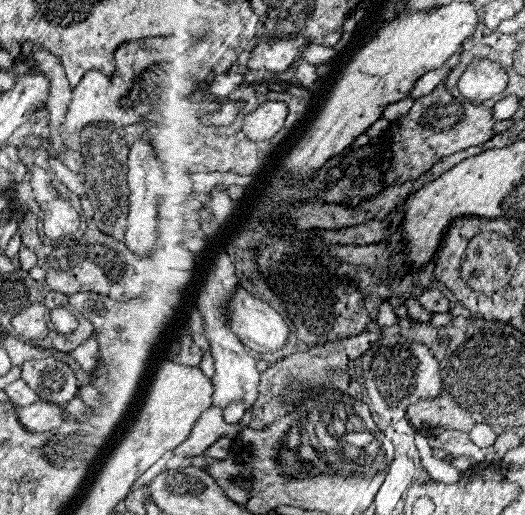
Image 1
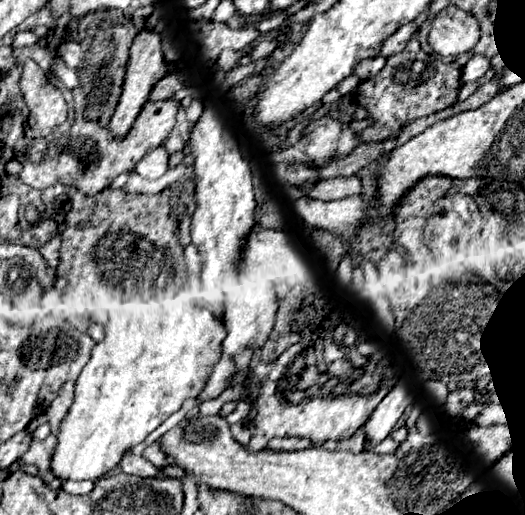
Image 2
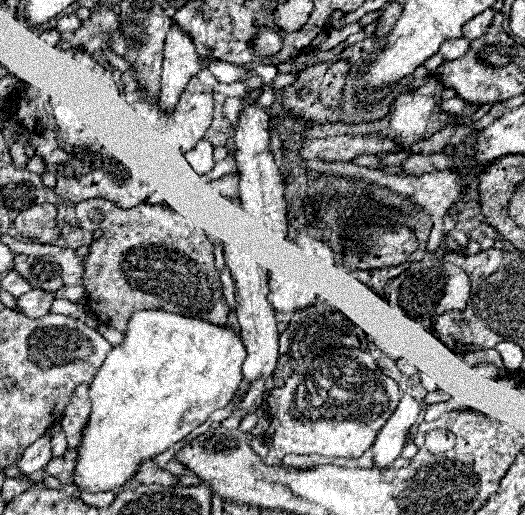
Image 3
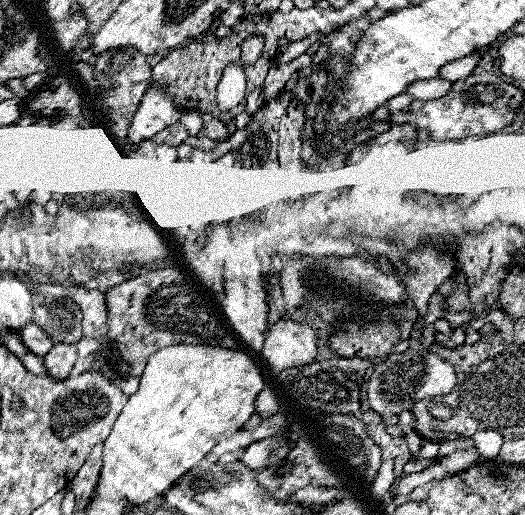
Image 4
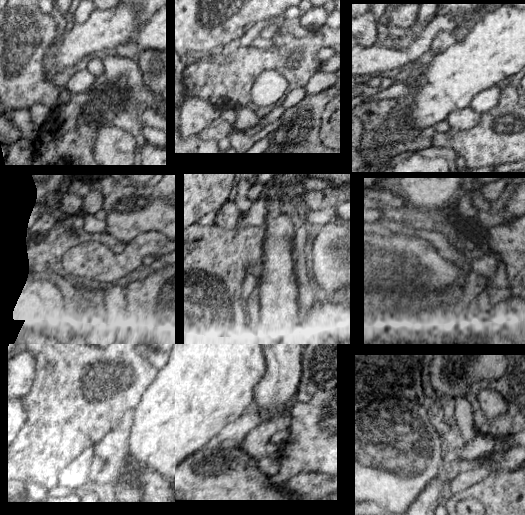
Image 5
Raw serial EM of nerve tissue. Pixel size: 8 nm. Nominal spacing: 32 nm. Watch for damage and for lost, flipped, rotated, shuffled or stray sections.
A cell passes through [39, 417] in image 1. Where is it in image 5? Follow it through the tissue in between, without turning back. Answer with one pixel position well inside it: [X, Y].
[102, 339]

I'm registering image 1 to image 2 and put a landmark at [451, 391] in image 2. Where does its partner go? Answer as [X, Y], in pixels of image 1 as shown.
[498, 433]

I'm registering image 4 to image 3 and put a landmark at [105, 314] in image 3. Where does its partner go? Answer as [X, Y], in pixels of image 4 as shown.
[126, 363]

